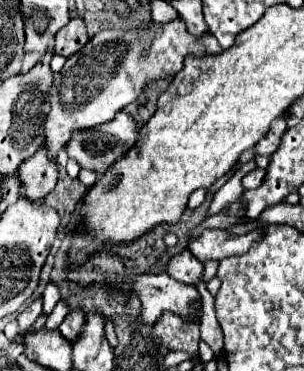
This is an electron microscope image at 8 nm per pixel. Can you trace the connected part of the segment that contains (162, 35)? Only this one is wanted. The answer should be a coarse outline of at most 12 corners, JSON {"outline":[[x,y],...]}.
{"outline":[[182,19],[100,31],[48,89],[48,157],[72,133],[112,121],[214,35]]}

